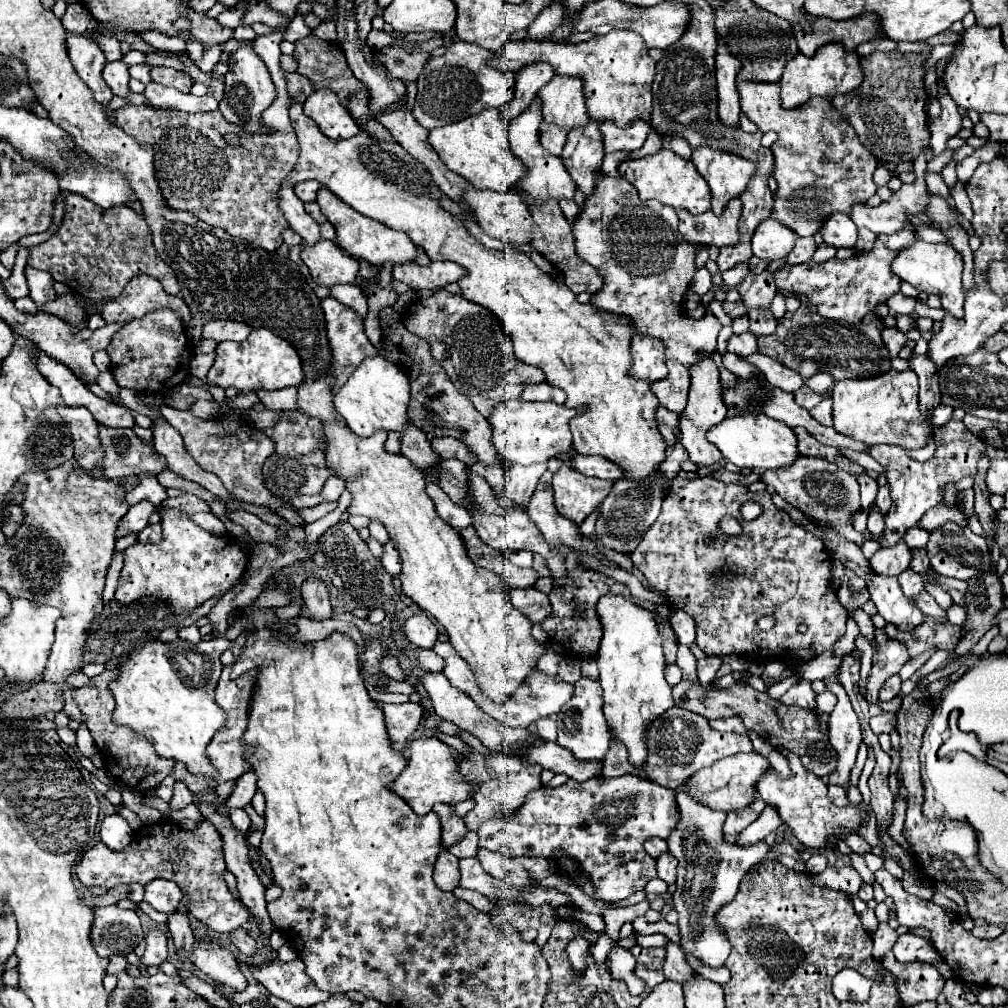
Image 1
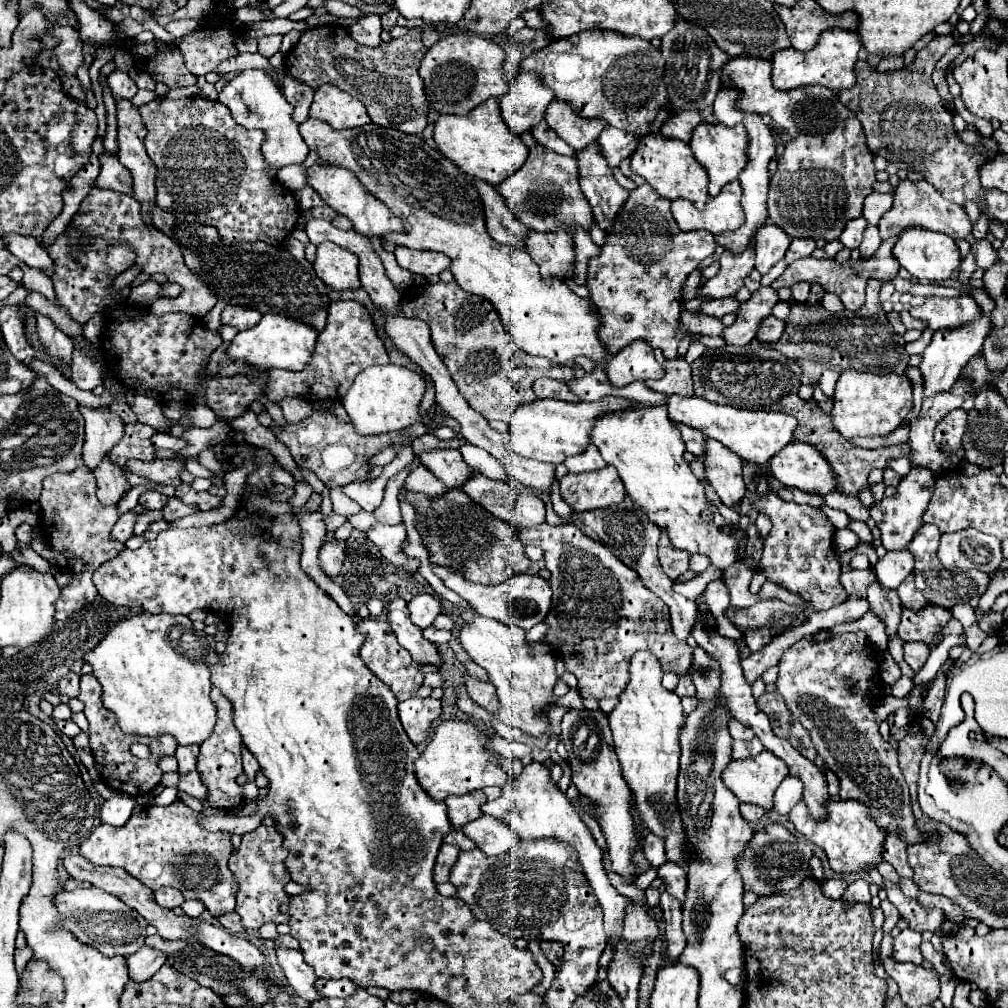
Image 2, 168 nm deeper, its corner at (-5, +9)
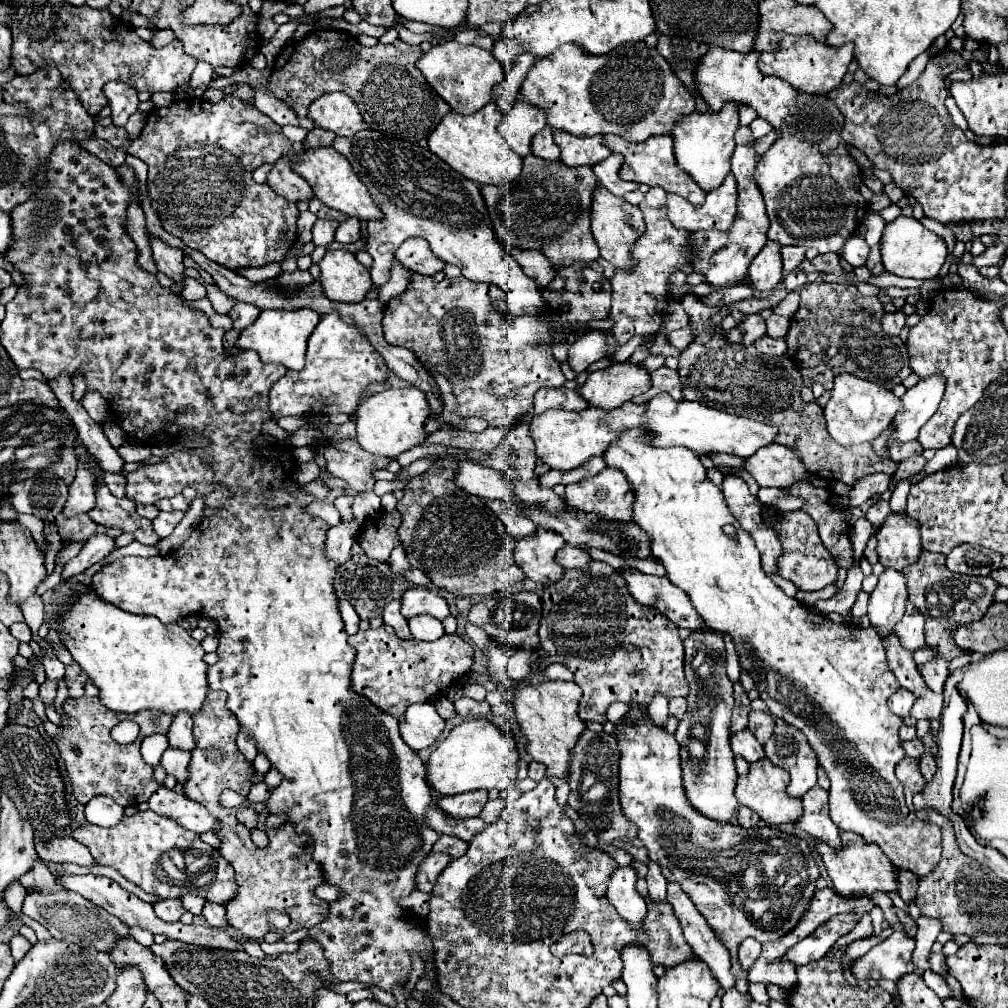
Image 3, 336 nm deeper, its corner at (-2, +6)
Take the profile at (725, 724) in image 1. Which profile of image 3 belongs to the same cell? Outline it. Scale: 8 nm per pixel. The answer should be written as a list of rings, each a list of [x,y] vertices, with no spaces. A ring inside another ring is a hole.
[[[741,730],[731,736],[731,750],[735,756],[745,758],[749,764],[753,764],[765,756],[763,746],[755,740],[755,736],[749,730]]]

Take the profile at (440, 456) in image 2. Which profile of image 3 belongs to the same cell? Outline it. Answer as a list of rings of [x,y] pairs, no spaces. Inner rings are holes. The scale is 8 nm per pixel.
[[[471,460],[459,462],[459,472],[455,478],[455,484],[463,488],[465,492],[479,496],[479,498],[491,498],[491,500],[509,500],[515,496],[513,484],[497,470],[479,466]]]

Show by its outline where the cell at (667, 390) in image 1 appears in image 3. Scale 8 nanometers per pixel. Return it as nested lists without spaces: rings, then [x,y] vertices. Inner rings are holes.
[[[661,366],[655,372],[651,372],[651,388],[645,394],[635,396],[633,402],[643,404],[645,400],[651,400],[653,396],[657,396],[661,392],[667,392],[673,400],[683,400],[683,396],[681,396],[681,380],[677,376],[677,370],[669,370],[669,368]]]

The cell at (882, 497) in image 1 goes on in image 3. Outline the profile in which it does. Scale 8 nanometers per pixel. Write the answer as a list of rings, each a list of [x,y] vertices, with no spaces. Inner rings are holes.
[[[873,474],[873,476],[865,476],[863,480],[859,480],[851,492],[849,492],[849,506],[855,506],[855,504],[863,504],[867,502],[869,498],[873,498],[875,494],[881,494],[889,488],[889,476],[885,474]]]

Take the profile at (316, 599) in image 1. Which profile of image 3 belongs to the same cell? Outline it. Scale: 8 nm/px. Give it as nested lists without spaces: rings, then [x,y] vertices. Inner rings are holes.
[[[353,518],[351,522],[345,522],[341,520],[337,526],[331,526],[329,532],[327,532],[327,556],[331,560],[337,560],[339,564],[347,562],[349,560],[349,552],[351,552],[351,546],[357,542],[357,536],[359,536],[359,522]]]

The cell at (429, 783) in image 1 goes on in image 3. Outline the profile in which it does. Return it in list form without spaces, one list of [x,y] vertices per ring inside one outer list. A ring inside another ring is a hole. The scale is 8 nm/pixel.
[[[471,718],[455,726],[427,762],[427,780],[441,794],[461,794],[469,790],[505,790],[517,778],[519,752],[515,738],[485,718]]]

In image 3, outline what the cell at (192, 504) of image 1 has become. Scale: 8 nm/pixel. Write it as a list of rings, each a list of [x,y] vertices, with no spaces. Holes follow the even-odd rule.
[[[159,512],[159,516],[153,520],[153,530],[159,534],[159,538],[167,538],[183,516],[185,512]]]

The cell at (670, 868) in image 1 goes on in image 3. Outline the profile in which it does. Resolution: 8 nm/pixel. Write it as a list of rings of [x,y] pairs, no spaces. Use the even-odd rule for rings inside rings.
[[[669,884],[667,888],[667,900],[675,910],[675,916],[679,918],[683,926],[685,940],[689,940],[693,952],[699,960],[703,960],[723,990],[729,990],[735,986],[735,976],[731,974],[731,954],[729,950],[713,936],[713,930],[709,924],[705,924],[705,918],[693,908],[693,902],[677,888],[675,884]]]

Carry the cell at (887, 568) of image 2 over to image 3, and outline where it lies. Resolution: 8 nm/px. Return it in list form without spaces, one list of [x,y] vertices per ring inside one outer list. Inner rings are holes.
[[[887,568],[879,576],[879,584],[873,590],[867,606],[867,618],[881,638],[895,632],[895,624],[903,618],[907,602],[907,588],[903,572]]]

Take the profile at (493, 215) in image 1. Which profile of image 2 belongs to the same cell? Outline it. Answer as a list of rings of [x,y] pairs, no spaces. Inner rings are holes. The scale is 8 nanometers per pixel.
[[[564,229],[556,231],[528,231],[528,235],[522,239],[524,249],[530,253],[530,257],[540,265],[540,271],[544,277],[558,275],[574,275],[574,241]]]

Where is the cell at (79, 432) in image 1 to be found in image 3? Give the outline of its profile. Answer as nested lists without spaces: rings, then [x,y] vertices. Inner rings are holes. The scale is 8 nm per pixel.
[[[105,484],[97,488],[97,506],[89,512],[89,516],[95,524],[101,524],[105,528],[131,532],[135,542],[141,542],[145,546],[159,542],[159,536],[155,534],[151,522],[137,514],[135,502],[127,496],[115,498],[109,488],[105,488]]]

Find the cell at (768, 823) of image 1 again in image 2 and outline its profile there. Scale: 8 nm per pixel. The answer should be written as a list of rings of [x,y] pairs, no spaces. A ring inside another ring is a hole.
[[[786,777],[780,787],[774,793],[774,805],[772,811],[778,815],[788,815],[792,811],[792,807],[800,801],[802,797],[802,785],[800,779],[796,777]]]

